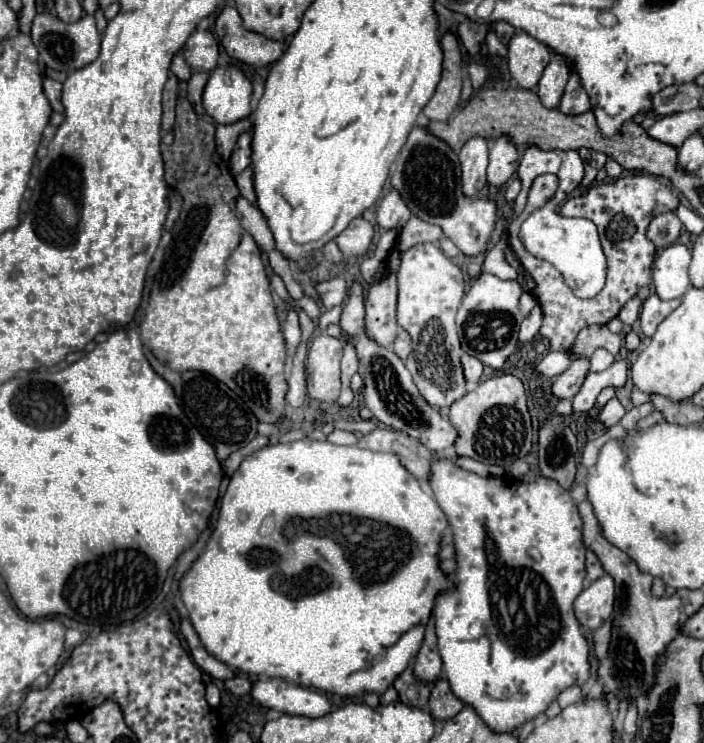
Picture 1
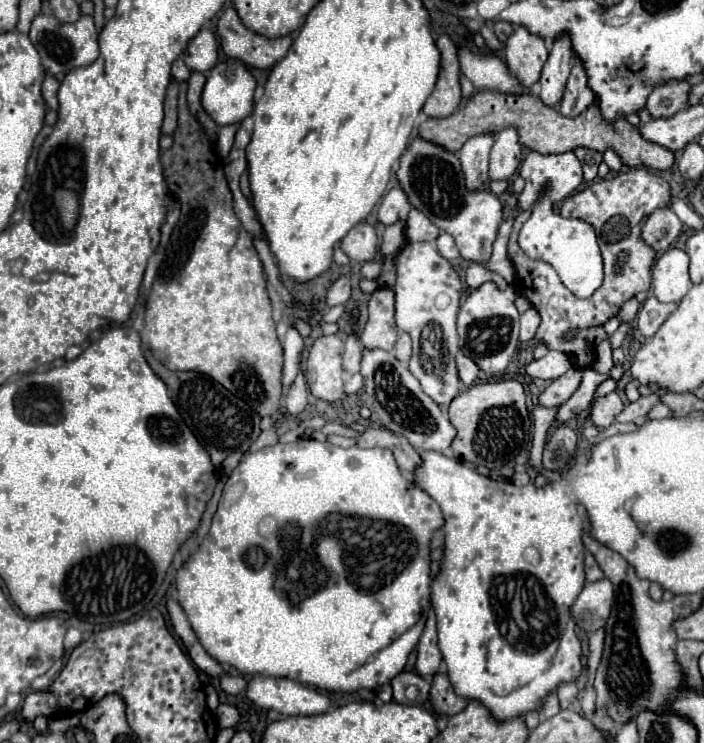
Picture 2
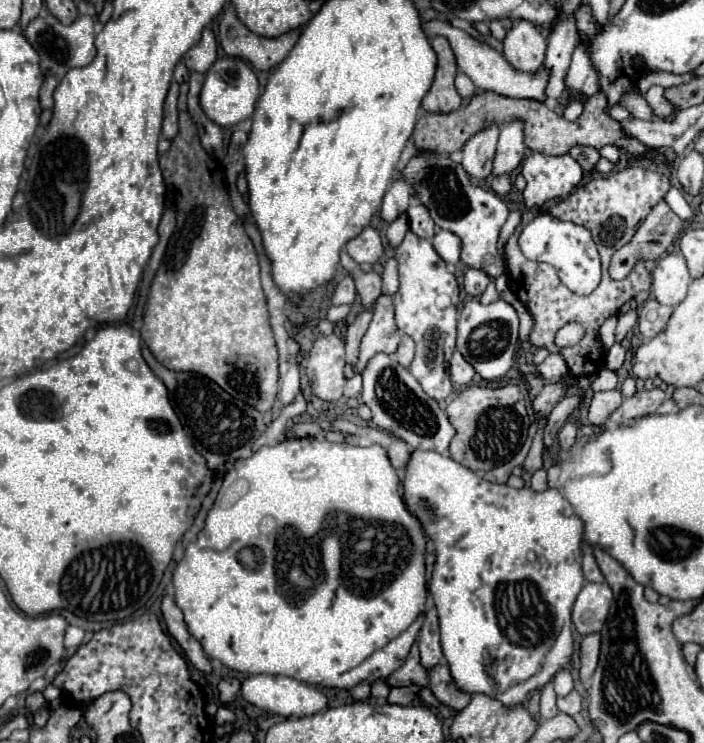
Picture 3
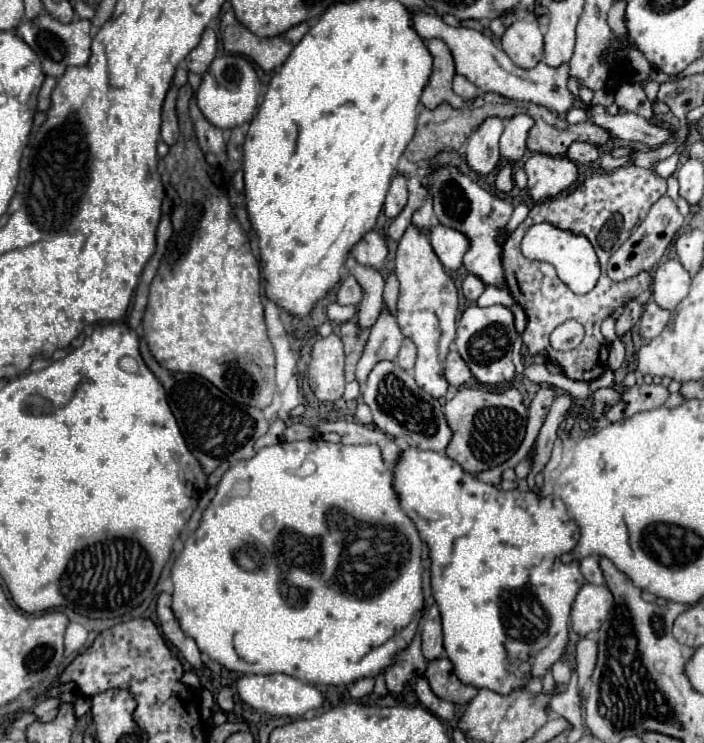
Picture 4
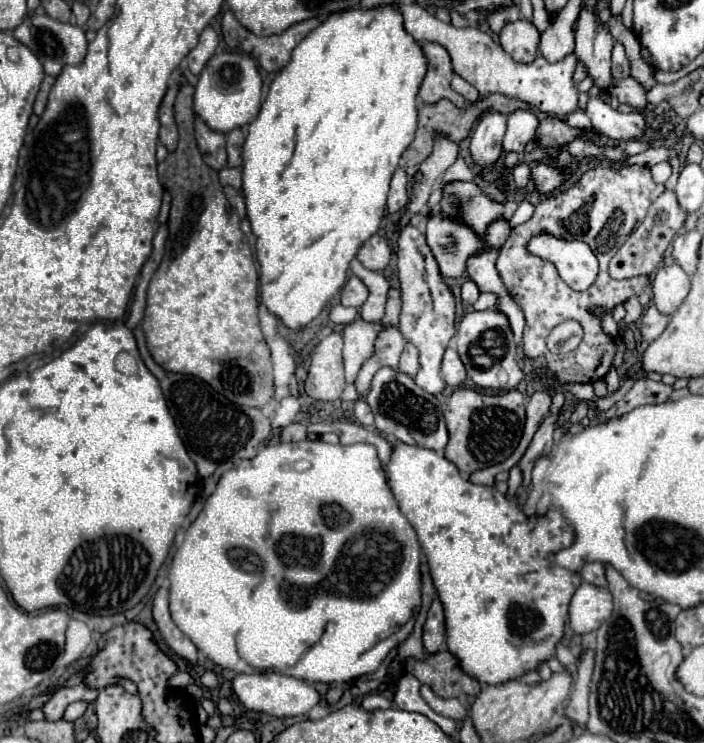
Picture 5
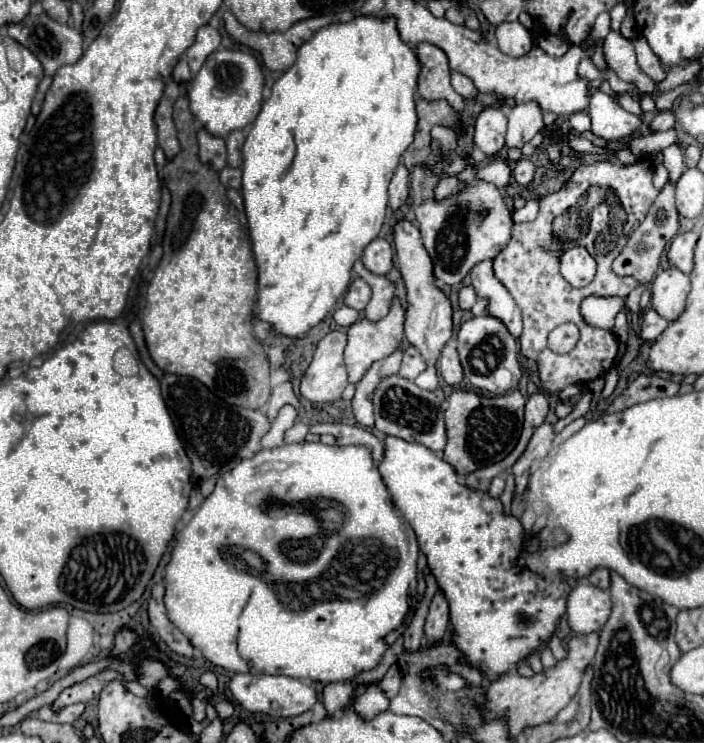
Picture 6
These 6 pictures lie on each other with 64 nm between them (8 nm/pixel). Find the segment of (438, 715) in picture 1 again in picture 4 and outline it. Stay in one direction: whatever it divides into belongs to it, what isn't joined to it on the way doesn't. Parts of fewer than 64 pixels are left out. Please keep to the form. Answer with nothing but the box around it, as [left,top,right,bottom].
[426,658,478,706]

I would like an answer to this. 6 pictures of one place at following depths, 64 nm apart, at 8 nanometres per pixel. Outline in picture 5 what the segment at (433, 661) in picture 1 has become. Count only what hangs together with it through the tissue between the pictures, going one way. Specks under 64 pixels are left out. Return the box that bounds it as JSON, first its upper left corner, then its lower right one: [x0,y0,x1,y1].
[424,598,444,654]

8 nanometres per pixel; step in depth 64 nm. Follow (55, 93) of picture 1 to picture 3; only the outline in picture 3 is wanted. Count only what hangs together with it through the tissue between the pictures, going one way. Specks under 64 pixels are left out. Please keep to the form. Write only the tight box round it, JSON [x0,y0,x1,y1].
[40,76,58,108]

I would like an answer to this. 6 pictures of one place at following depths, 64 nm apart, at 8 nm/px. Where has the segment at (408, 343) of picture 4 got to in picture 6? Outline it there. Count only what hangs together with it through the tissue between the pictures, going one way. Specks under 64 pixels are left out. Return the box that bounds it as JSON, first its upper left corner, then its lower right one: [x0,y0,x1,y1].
[400,346,424,380]

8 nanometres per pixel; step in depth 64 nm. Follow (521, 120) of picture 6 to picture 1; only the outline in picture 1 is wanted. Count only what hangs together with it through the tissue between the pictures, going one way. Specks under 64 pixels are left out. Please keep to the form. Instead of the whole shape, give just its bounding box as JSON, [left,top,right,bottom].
[488,138,518,186]

